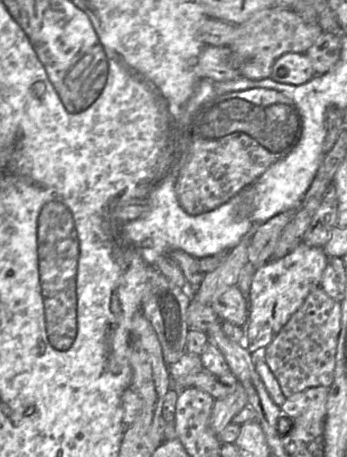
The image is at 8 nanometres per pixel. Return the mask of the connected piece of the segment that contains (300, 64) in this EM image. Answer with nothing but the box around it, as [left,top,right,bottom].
[270,53,316,85]

